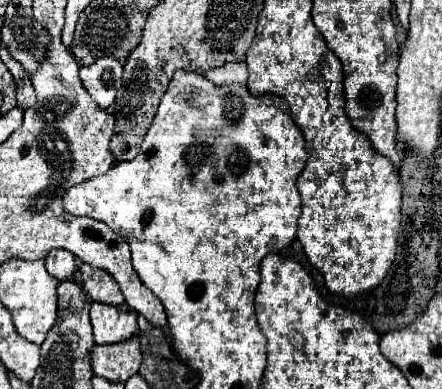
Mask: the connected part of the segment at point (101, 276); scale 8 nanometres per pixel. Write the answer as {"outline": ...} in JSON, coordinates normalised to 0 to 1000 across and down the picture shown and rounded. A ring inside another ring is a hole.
{"outline":[[[183,681],[183,712],[188,712],[188,743],[210,774],[247,779],[247,784],[283,779],[265,722],[247,702],[206,681]]]}

